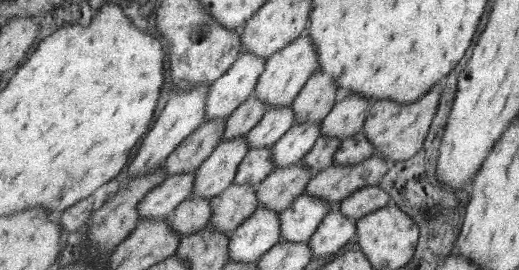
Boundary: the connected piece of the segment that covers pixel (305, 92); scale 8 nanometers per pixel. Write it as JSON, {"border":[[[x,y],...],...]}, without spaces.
{"border":[[[316,72],[294,100],[297,123],[321,123],[334,109],[338,97],[337,83],[327,74]]]}

